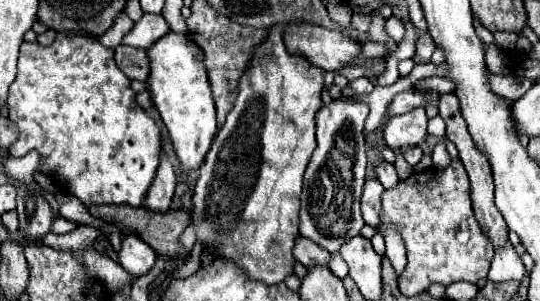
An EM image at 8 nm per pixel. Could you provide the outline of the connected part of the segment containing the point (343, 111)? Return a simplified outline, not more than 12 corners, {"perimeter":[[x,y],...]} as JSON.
{"perimeter":[[368,105],[316,113],[300,235],[338,251],[360,235]]}

